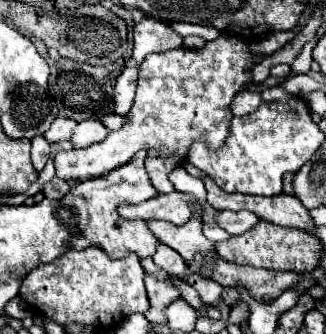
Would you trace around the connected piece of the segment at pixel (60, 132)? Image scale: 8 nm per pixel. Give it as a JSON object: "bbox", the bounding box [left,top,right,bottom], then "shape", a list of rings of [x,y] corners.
{"bbox":[43,118,75,142],"shape":[[[55,118],[53,124],[49,126],[49,130],[43,134],[47,142],[59,142],[59,140],[69,140],[71,138],[71,130],[75,128],[75,120],[69,118]]]}

